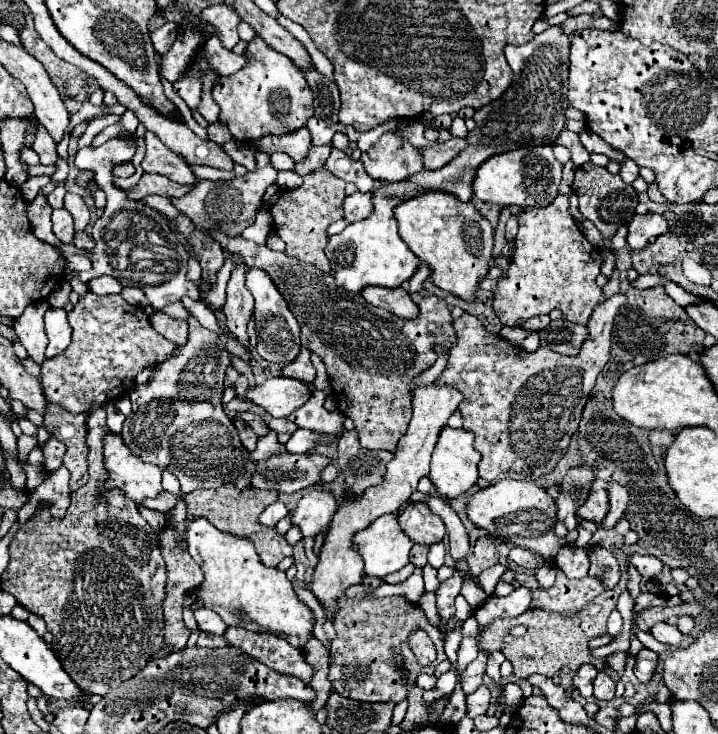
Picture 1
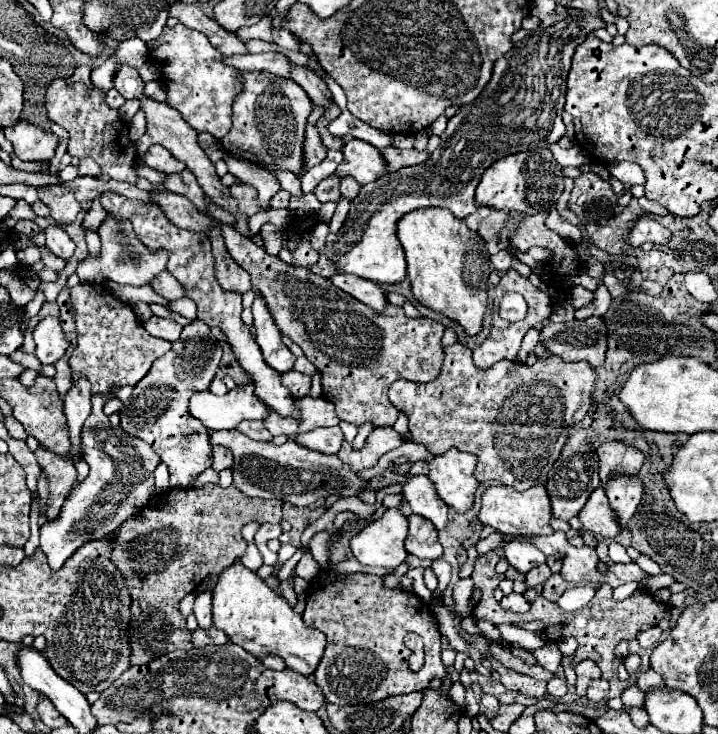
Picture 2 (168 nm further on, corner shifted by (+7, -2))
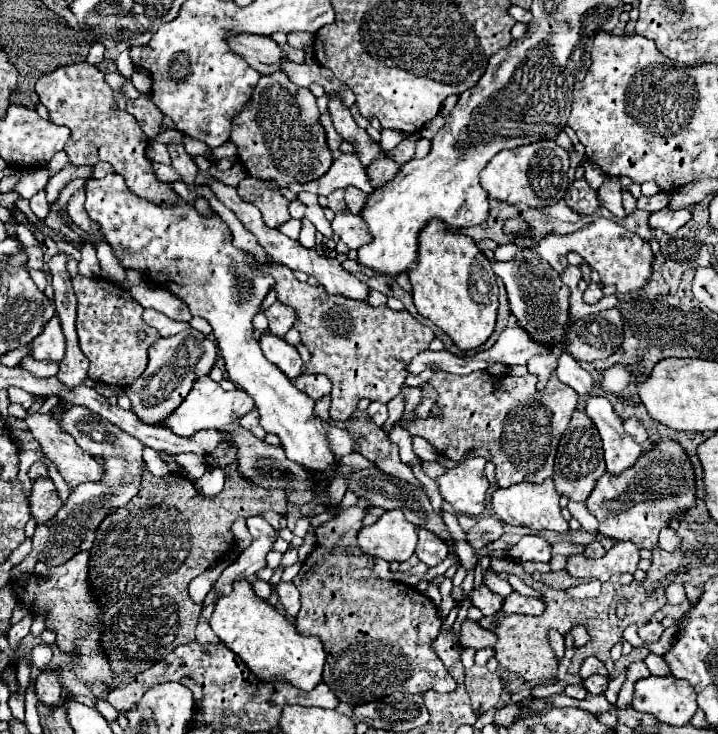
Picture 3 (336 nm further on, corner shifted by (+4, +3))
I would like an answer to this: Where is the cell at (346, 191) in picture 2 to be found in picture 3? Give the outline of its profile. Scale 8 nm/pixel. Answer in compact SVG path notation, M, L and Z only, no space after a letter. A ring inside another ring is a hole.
M345 188L345 202L353 214L359 214L359 208L363 208L367 200L365 192L359 192L359 188Z

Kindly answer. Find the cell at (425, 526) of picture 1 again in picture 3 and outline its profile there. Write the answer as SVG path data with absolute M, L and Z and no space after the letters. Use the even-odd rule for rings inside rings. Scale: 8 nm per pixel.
M419 528L419 542L417 542L415 554L427 566L437 566L439 562L443 562L447 558L447 546L433 532L427 532L425 528Z

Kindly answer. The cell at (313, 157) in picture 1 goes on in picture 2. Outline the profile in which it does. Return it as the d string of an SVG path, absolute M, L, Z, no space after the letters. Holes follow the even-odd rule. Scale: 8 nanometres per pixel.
M330 175L328 179L324 179L324 181L316 187L314 195L318 197L320 203L326 203L326 201L338 201L338 199L340 199L340 189L338 189L338 185L340 185L338 177L336 177L336 175Z

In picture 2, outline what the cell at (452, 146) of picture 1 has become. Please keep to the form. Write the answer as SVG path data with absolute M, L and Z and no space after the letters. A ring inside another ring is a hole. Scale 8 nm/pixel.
M384 147L380 149L384 161L386 161L386 171L398 171L402 167L412 167L420 165L424 159L430 155L426 151L416 151L416 149L396 149L396 147Z

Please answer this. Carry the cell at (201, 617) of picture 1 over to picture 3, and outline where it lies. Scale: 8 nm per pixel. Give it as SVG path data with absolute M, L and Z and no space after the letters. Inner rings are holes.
M255 538L253 544L243 552L239 554L239 558L229 564L221 576L217 578L217 582L213 584L213 592L217 594L217 598L225 596L225 594L231 594L231 586L235 580L243 580L243 578L249 578L249 576L255 576L261 568L267 566L265 562L265 556L267 552L273 548L273 540L271 538Z

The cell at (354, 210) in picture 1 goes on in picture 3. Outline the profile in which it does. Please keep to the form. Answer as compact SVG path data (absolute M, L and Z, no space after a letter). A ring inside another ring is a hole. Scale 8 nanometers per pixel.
M349 208L339 210L331 222L333 232L351 248L357 250L363 244L367 244L371 240L371 236L367 234L367 226L363 224L363 220L359 216L355 216Z

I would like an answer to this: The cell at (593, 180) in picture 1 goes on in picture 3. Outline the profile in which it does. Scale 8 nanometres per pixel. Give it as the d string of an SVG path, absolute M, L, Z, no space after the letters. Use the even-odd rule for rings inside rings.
M585 178L575 180L569 188L571 200L567 200L567 206L577 214L595 214L601 208L601 200L597 190L593 190Z

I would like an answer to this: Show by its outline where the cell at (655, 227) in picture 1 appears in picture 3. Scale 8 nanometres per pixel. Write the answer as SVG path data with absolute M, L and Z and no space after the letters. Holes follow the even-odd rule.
M663 208L649 216L649 226L651 230L661 230L663 234L675 234L677 228L681 228L689 218L691 218L691 212L687 208L683 210Z

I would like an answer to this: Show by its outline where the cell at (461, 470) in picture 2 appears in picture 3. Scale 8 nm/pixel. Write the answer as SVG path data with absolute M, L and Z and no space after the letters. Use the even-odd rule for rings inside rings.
M467 458L459 466L447 470L437 478L441 496L453 506L455 512L479 516L485 508L485 492L489 480L485 478L485 458Z

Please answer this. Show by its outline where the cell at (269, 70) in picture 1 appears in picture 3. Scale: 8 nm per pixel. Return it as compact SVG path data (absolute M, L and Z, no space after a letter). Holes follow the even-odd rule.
M283 72L263 74L253 96L233 120L231 142L239 150L239 160L247 172L261 180L275 180L279 186L291 182L311 182L321 178L333 156L319 124L319 110L309 88L297 88Z

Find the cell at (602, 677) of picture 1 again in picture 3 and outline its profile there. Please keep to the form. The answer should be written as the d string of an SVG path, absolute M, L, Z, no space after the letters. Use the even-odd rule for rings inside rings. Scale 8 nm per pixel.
M595 674L595 676L589 676L585 682L583 682L583 686L587 688L587 692L591 692L591 694L603 694L605 690L607 690L607 682L609 682L609 678L605 676L599 676L599 674Z

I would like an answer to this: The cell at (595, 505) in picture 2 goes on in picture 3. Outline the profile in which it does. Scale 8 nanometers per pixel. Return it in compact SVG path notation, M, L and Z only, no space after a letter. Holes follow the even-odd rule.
M661 440L651 454L637 460L635 468L613 476L605 472L587 498L589 512L599 520L599 534L615 540L631 540L647 550L657 548L659 530L681 510L695 504L695 474L675 440Z

